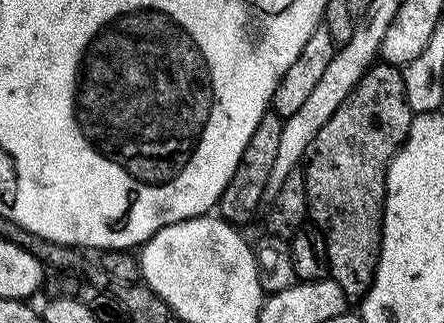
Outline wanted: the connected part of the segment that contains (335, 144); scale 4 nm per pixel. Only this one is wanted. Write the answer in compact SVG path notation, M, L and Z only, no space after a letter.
M376 62L360 79L358 86L334 110L330 122L314 134L308 154L302 161L302 171L306 182L308 215L315 231L324 235L328 255L328 276L338 286L342 286L349 301L359 301L370 290L376 277L376 267L380 261L380 237L384 235L384 195L388 164L396 156L396 151L408 137L414 113L406 96L406 82L403 71L395 64Z

